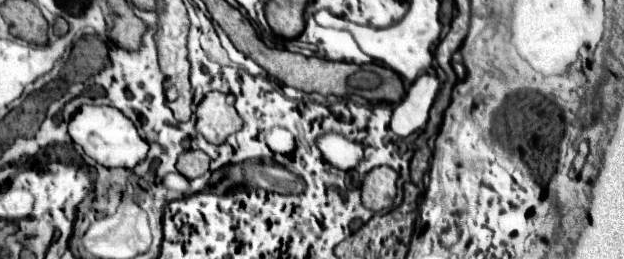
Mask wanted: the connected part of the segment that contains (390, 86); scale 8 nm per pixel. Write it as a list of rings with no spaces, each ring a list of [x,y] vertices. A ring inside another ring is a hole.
[[[376,65],[376,73],[380,75],[382,83],[380,83],[376,89],[360,91],[360,95],[362,95],[364,99],[368,99],[368,101],[388,101],[388,103],[398,103],[398,101],[402,99],[402,95],[404,95],[402,79],[400,79],[394,71],[386,69],[386,67],[382,67],[382,65]]]

